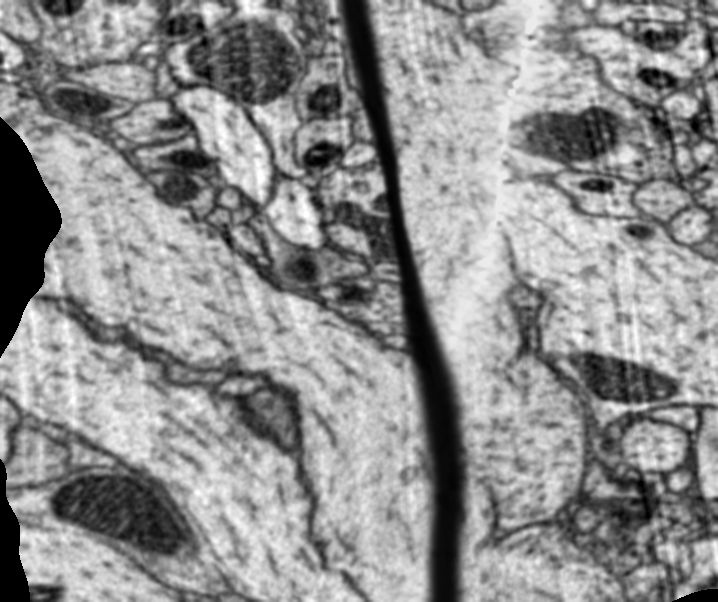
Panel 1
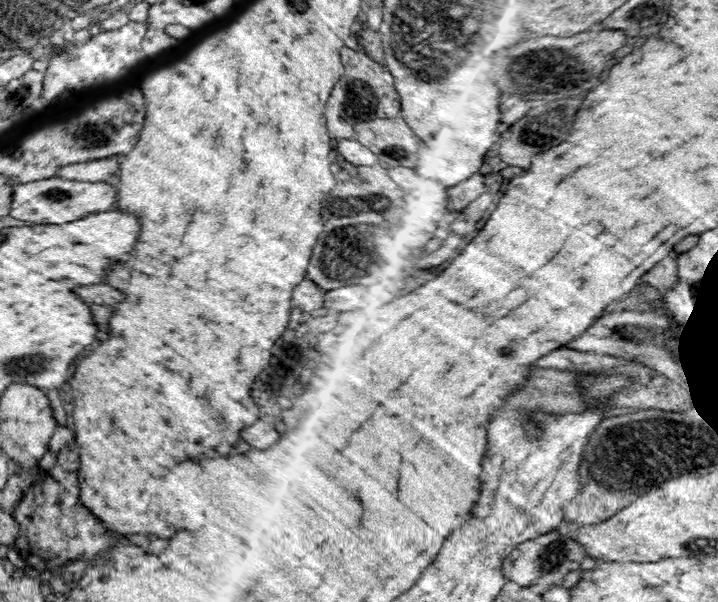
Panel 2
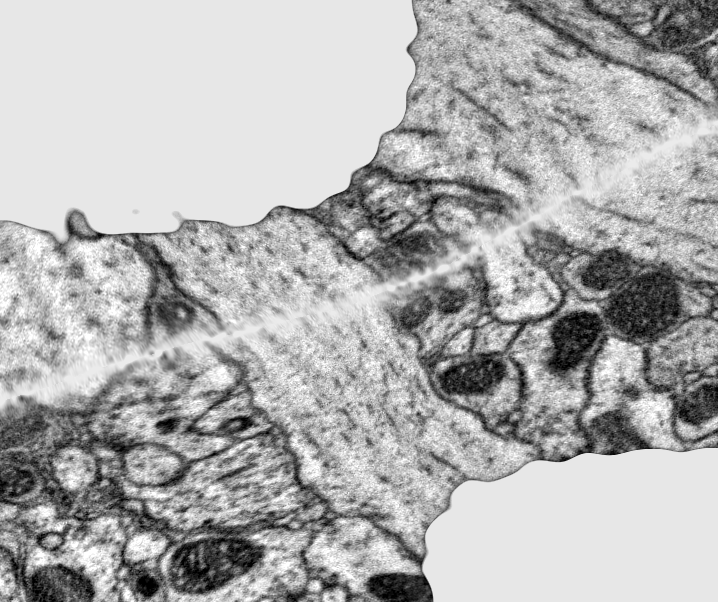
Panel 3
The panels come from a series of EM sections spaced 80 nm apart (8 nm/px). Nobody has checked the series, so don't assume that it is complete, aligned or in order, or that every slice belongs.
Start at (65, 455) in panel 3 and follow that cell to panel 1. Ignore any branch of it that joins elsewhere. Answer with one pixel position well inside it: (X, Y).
(691, 226)

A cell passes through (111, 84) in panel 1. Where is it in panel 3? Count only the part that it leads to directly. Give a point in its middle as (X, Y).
(692, 348)

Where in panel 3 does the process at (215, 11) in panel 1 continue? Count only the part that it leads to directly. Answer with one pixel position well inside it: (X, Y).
(705, 406)

